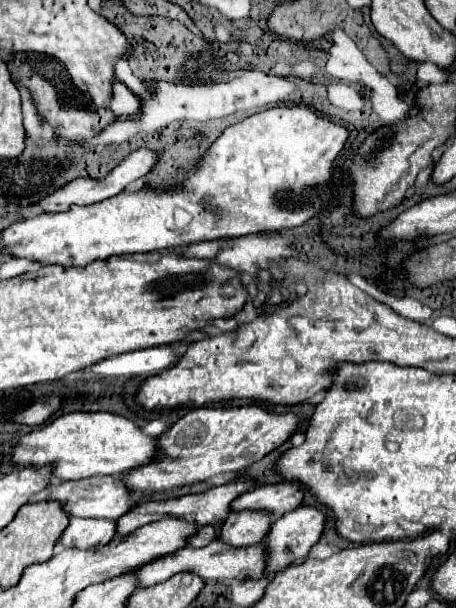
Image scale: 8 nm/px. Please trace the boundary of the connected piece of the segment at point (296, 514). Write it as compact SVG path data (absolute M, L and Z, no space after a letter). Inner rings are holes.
M299 506L287 514L283 514L267 534L267 544L271 544L271 568L287 568L291 562L303 560L311 546L315 546L325 530L327 514L313 506Z

